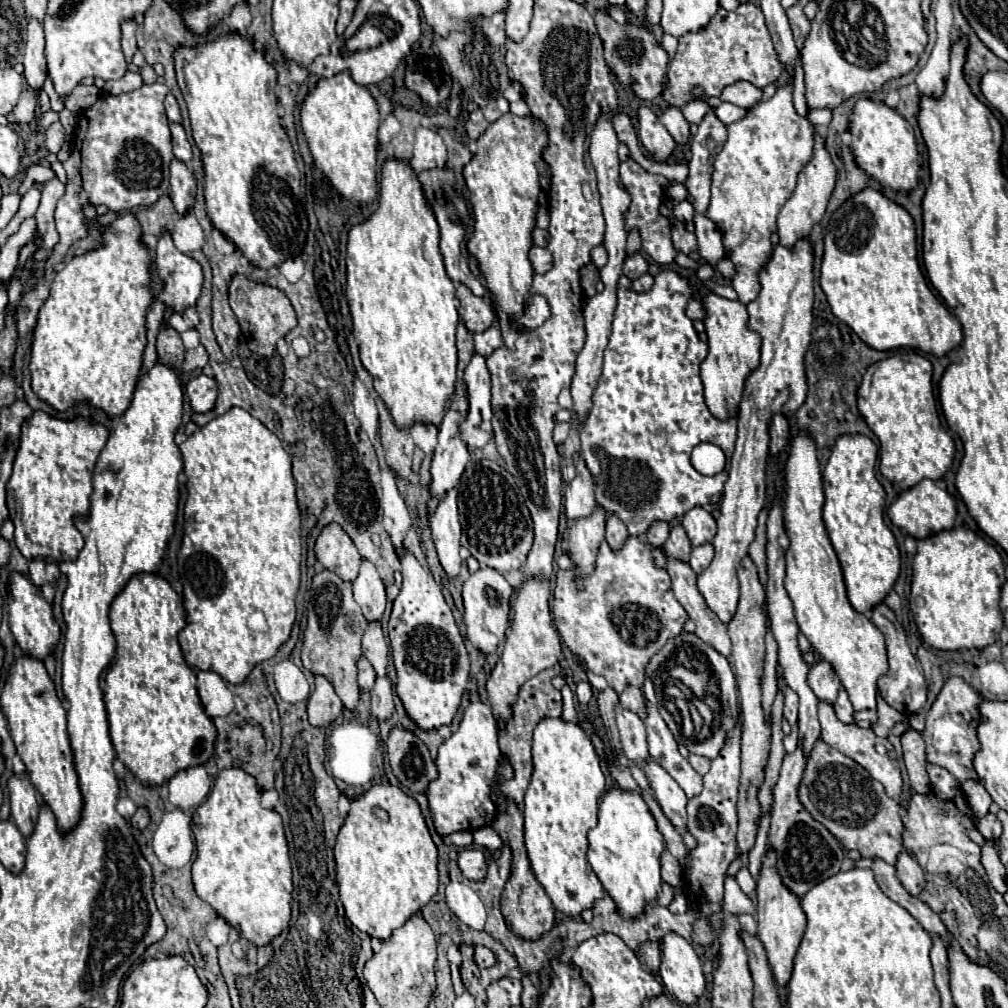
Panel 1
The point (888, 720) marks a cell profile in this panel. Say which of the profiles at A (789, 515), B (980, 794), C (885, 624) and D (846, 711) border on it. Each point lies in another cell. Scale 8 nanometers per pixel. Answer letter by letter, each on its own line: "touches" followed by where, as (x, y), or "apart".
A: touches (876, 702)
B: apart
C: touches (892, 706)
D: apart

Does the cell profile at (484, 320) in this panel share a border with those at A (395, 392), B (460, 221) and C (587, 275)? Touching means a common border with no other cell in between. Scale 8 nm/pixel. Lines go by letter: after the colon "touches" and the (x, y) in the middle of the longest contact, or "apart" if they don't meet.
A: touches (457, 304)
B: touches (470, 291)
C: apart

